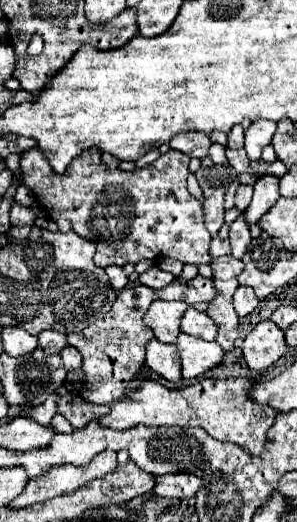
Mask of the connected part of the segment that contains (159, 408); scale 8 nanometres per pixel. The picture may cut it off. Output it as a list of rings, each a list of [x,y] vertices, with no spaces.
[[[245,377],[237,379],[199,379],[193,385],[183,389],[169,389],[159,381],[145,379],[141,385],[131,391],[125,399],[115,401],[109,407],[109,413],[99,417],[99,425],[123,431],[137,425],[159,427],[159,425],[177,425],[177,427],[203,427],[211,437],[221,441],[233,441],[241,449],[245,447],[249,455],[263,451],[267,429],[273,425],[277,411],[269,405],[259,405],[247,399],[253,383]]]

